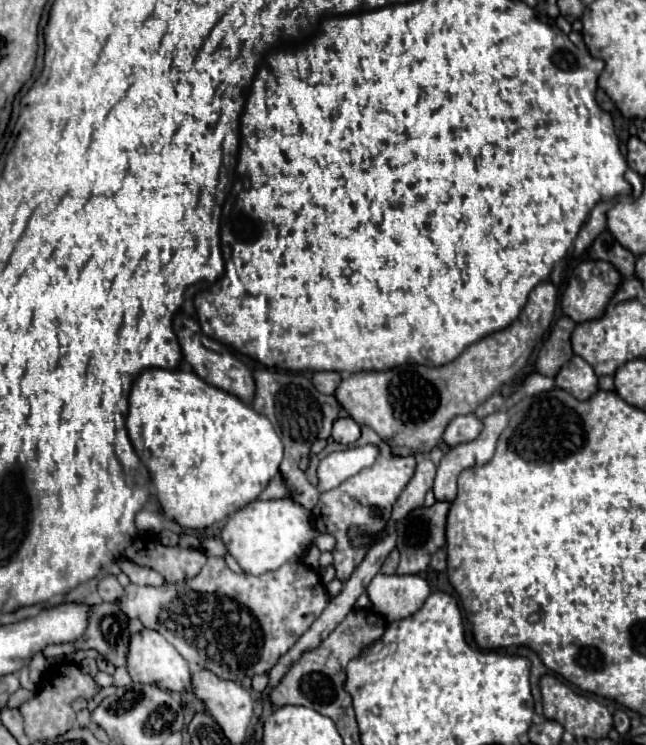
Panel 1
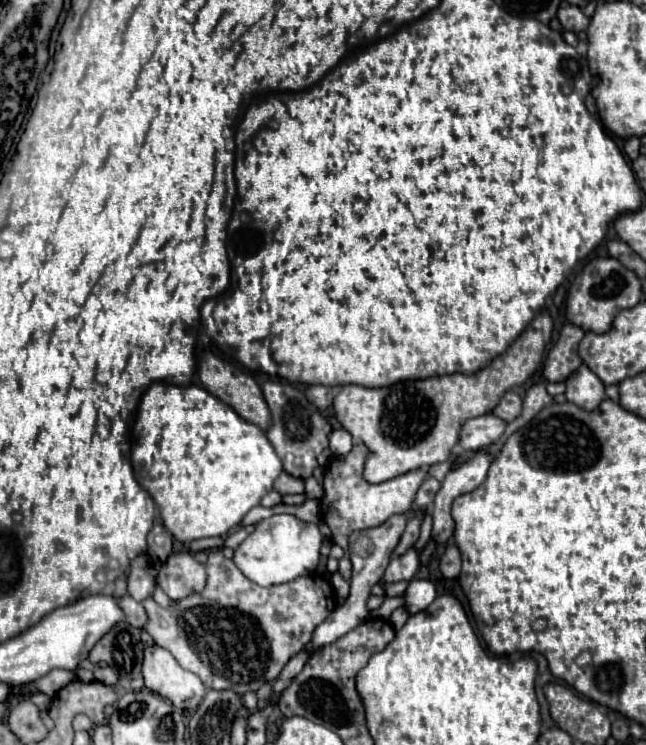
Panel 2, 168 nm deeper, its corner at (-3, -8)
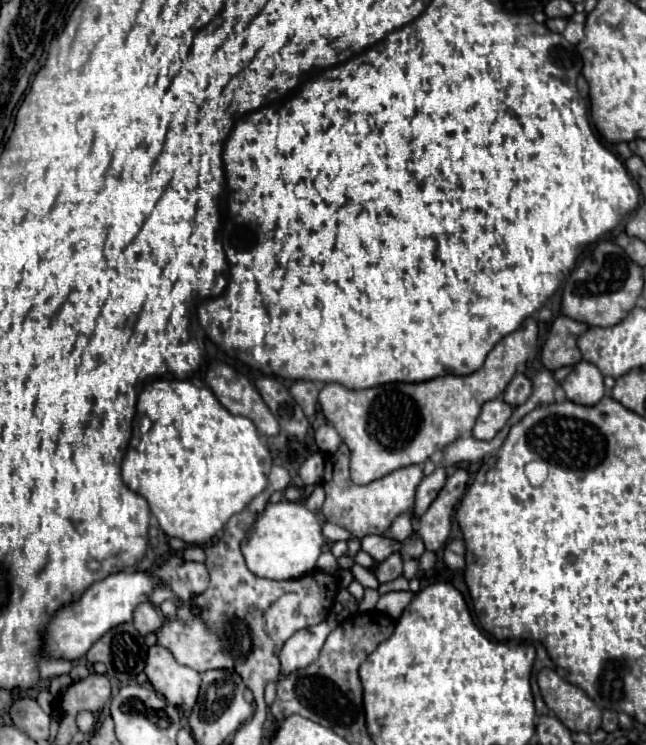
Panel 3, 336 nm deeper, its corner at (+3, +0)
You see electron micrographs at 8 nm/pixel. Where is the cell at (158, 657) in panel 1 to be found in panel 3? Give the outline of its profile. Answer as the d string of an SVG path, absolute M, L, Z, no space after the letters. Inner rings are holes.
M150 646L144 666L148 682L166 696L166 700L184 710L192 710L200 690L200 674L188 666L182 666L164 646Z

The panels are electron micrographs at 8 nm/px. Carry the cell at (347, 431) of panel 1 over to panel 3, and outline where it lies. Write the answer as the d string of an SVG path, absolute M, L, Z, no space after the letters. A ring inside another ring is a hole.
M332 424L320 426L320 428L316 430L316 434L314 434L314 440L316 440L318 450L320 450L322 454L334 454L334 452L338 450L340 442L342 442L340 436L338 436L338 432L336 432L336 428L334 428Z

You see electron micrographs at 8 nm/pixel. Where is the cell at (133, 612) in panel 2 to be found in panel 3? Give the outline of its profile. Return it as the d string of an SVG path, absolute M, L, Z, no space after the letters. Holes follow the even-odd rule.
M142 602L140 606L136 606L136 610L134 610L134 626L136 626L136 630L140 630L140 634L154 632L160 624L162 624L160 612L156 612L148 602Z

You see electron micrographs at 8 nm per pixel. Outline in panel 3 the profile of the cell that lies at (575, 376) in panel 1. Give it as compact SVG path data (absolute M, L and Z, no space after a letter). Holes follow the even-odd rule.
M580 360L576 366L572 366L570 374L562 382L562 388L568 400L584 406L594 406L604 396L602 380L604 378L596 366Z

